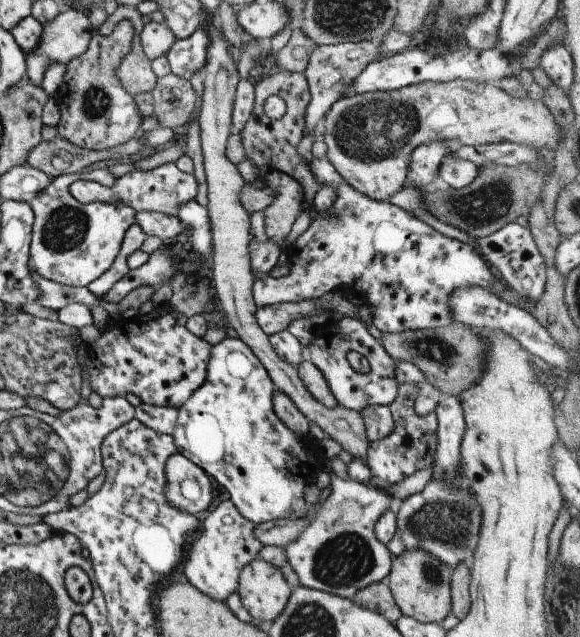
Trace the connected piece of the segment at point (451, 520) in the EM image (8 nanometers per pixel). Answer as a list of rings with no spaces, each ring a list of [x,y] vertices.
[[[462,468],[458,469],[458,478],[453,483],[445,483],[444,477],[439,481],[429,481],[429,484],[426,484],[426,487],[421,492],[406,498],[402,502],[396,515],[397,528],[395,534],[386,544],[393,556],[399,556],[405,551],[421,549],[422,551],[427,551],[430,555],[436,556],[436,559],[439,559],[444,565],[449,565],[453,568],[459,563],[470,565],[473,562],[482,521],[482,512],[479,503],[472,495],[471,488],[465,482]]]

